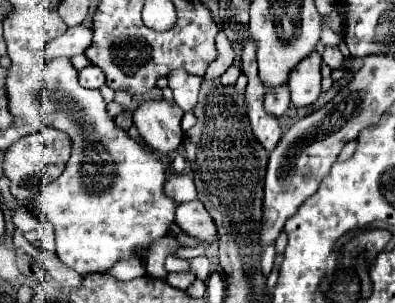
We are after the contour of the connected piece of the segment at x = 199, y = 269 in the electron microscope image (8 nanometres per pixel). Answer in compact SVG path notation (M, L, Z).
M194 257L194 259L190 259L190 267L192 267L192 271L194 271L194 275L198 279L202 279L202 281L208 279L208 275L210 275L210 261L206 257Z

